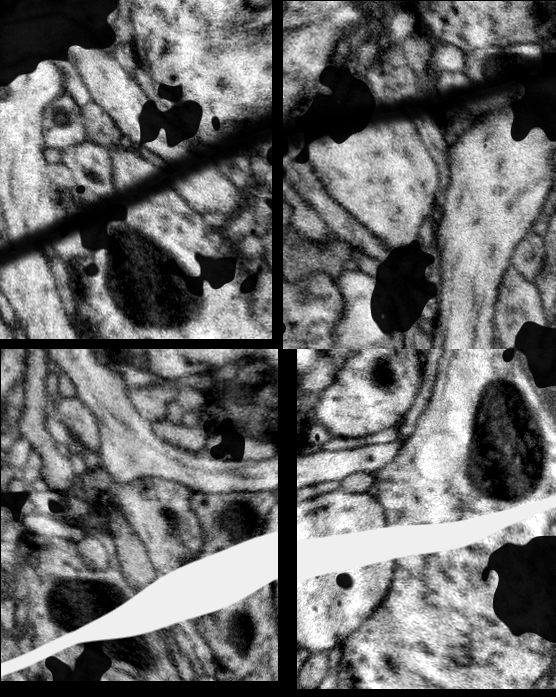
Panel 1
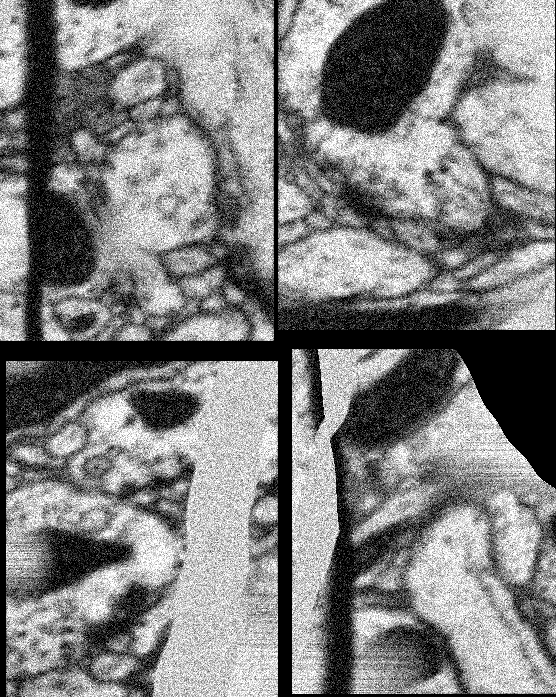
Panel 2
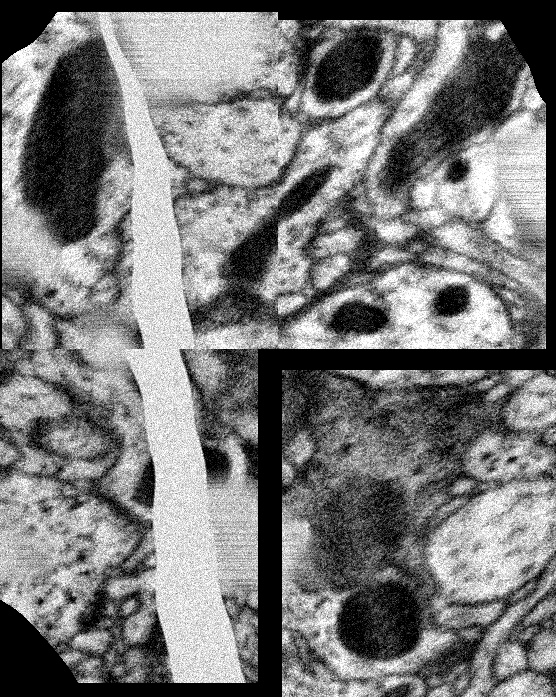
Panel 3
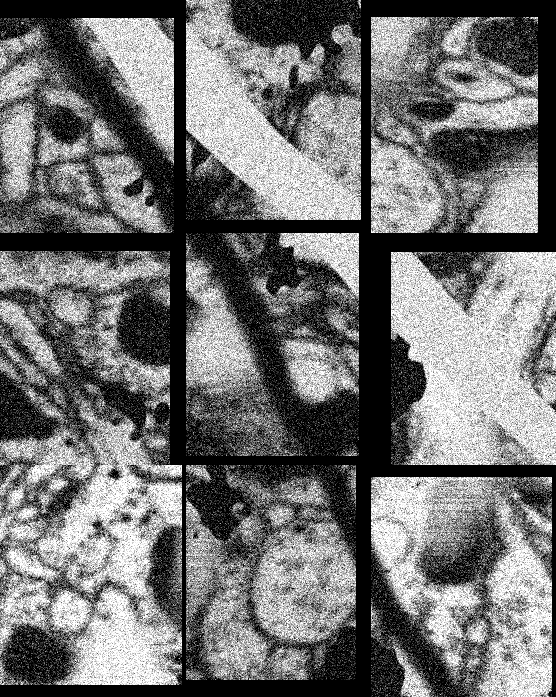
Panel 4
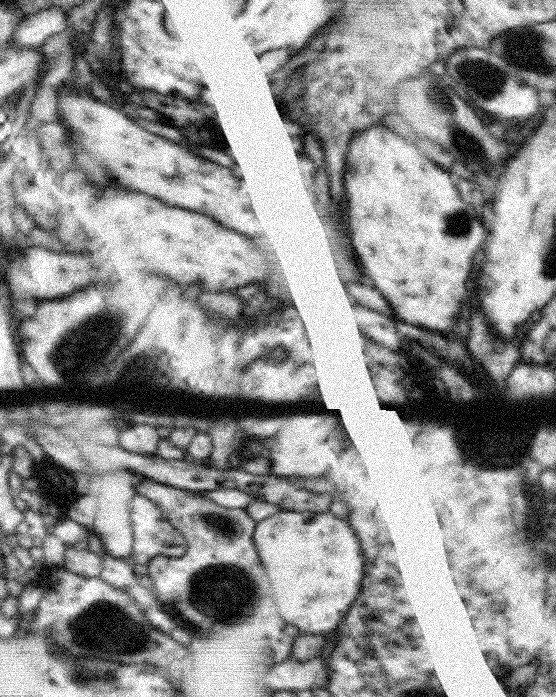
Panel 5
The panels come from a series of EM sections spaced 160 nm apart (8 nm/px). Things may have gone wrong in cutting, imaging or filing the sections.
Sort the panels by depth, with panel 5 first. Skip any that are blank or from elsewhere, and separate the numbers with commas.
5, 1, 4, 2, 3

